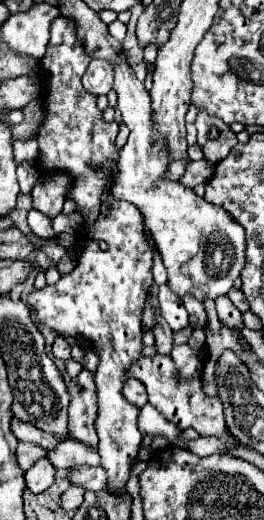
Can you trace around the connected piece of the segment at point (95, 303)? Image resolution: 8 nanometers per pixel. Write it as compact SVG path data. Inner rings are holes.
M57 17L51 25L51 39L47 51L41 59L41 69L47 75L45 81L45 119L39 125L37 141L41 149L39 167L43 171L63 171L73 177L71 195L77 201L77 211L83 213L85 225L81 227L81 235L87 241L87 247L77 257L77 265L69 275L63 275L55 285L45 287L41 291L33 291L29 295L29 305L33 307L39 323L59 331L61 335L81 337L93 343L99 355L99 367L95 373L97 397L99 397L99 415L95 421L95 429L99 435L99 457L101 467L107 471L107 491L119 495L125 491L125 483L129 479L131 461L137 457L139 443L143 435L135 425L135 405L127 405L119 389L123 389L125 369L131 361L137 361L141 355L141 315L147 301L147 289L153 281L151 267L153 267L153 251L143 235L143 215L141 211L125 201L115 201L111 197L111 185L115 177L115 161L119 159L119 151L115 151L115 137L119 133L119 125L115 121L105 123L101 119L101 111L97 109L97 97L91 97L81 85L81 75L89 65L87 53L83 53L83 45L79 45L75 35L75 25L63 17Z

